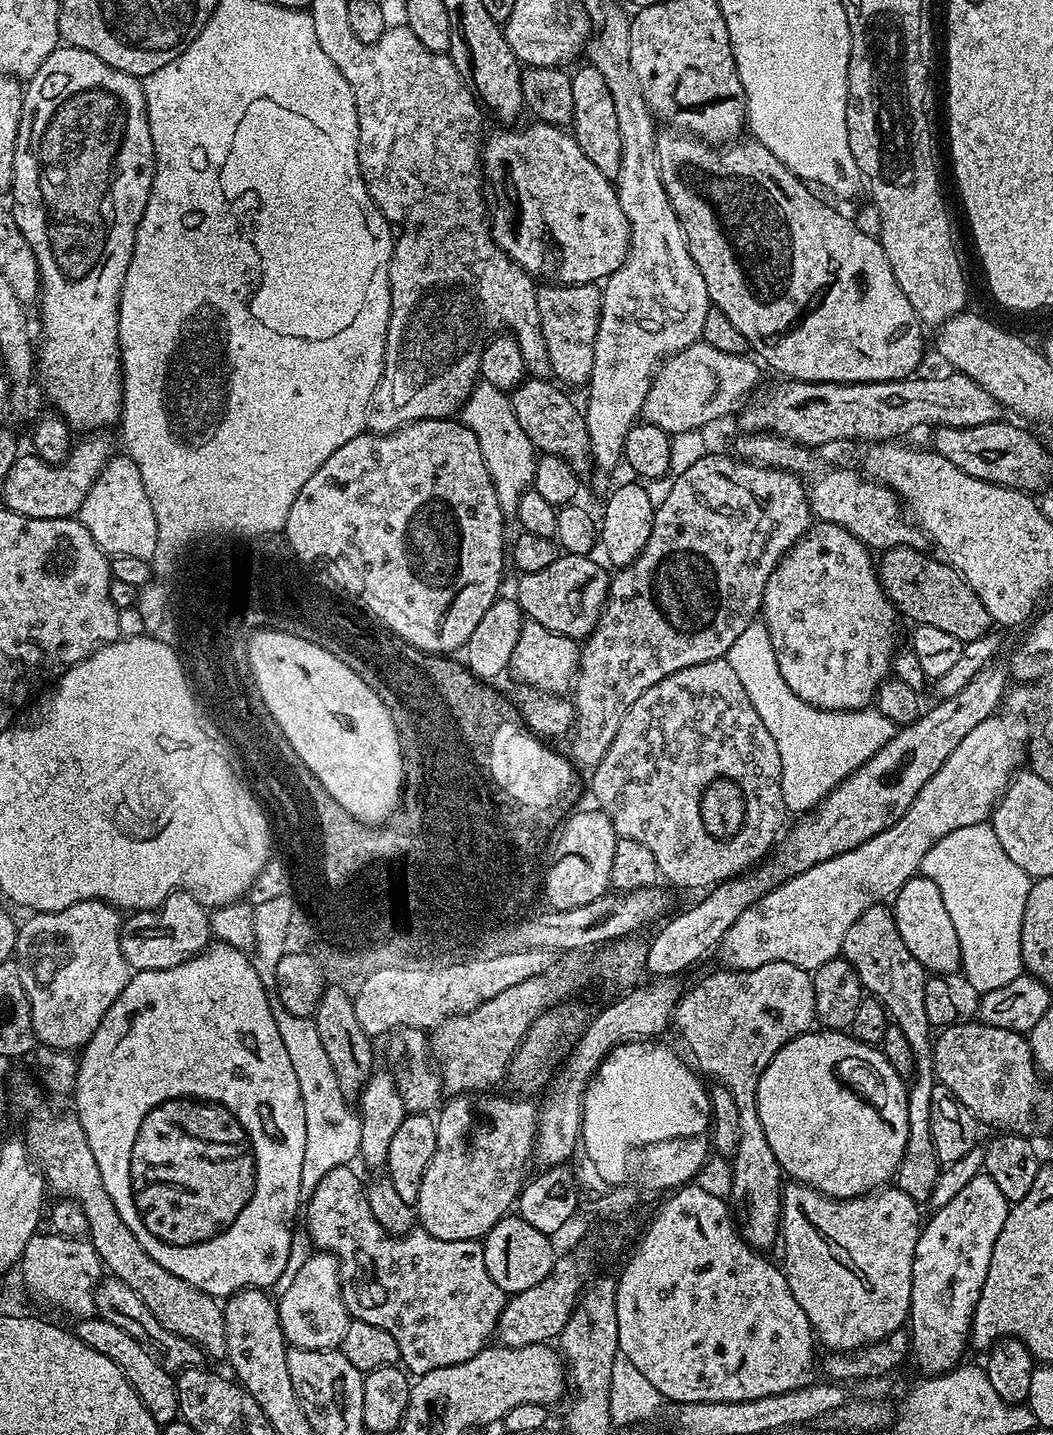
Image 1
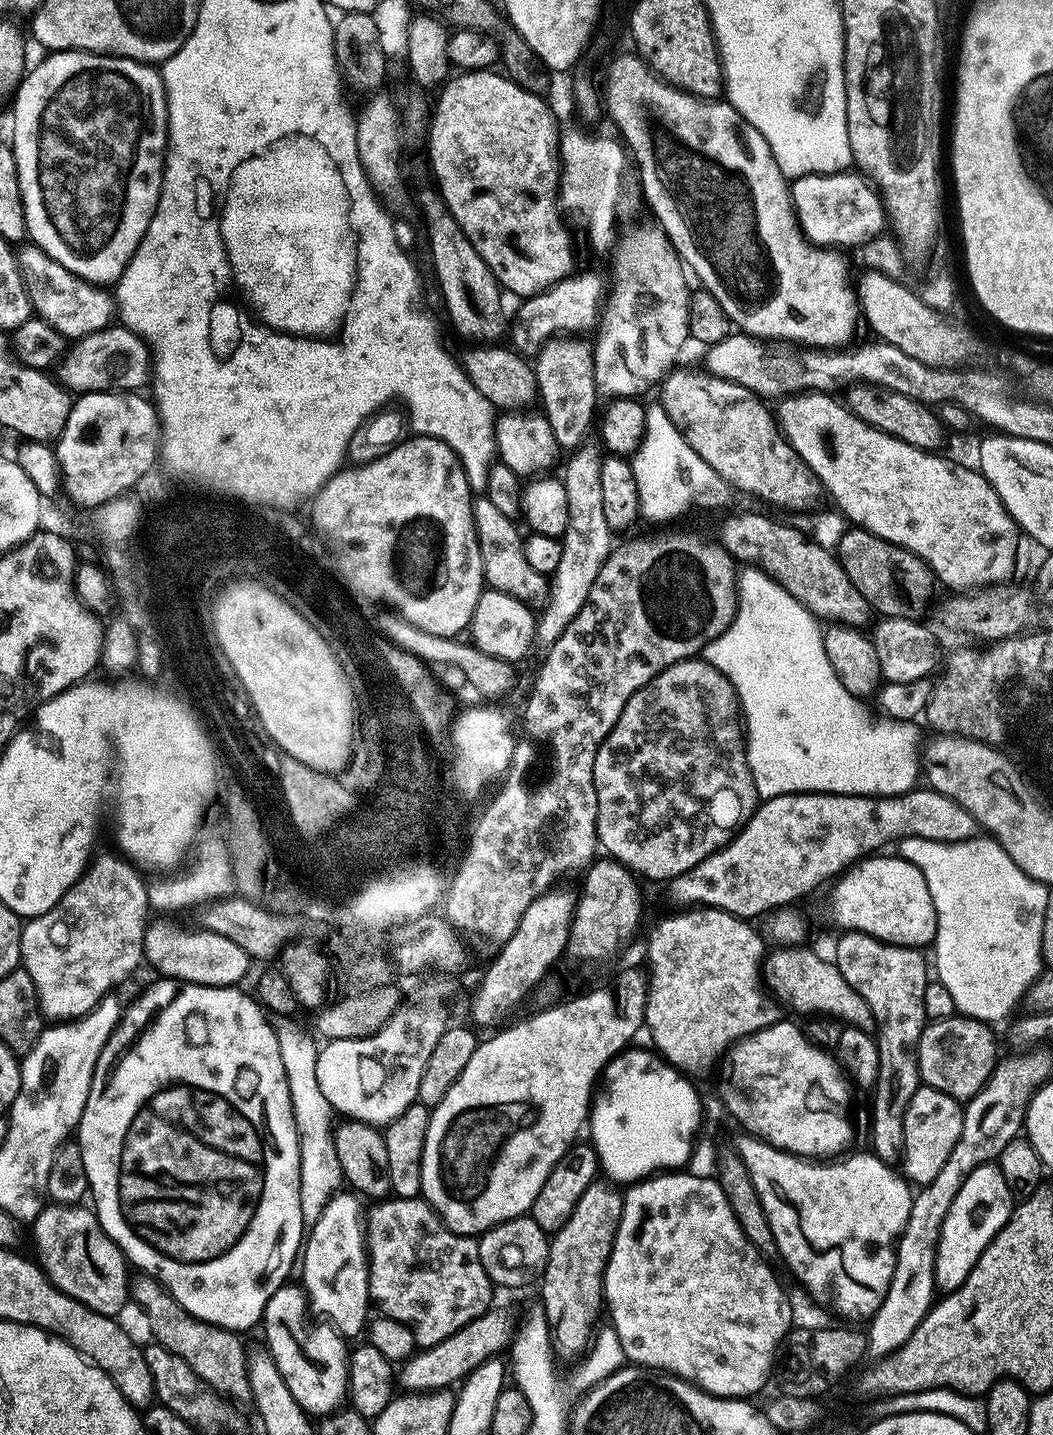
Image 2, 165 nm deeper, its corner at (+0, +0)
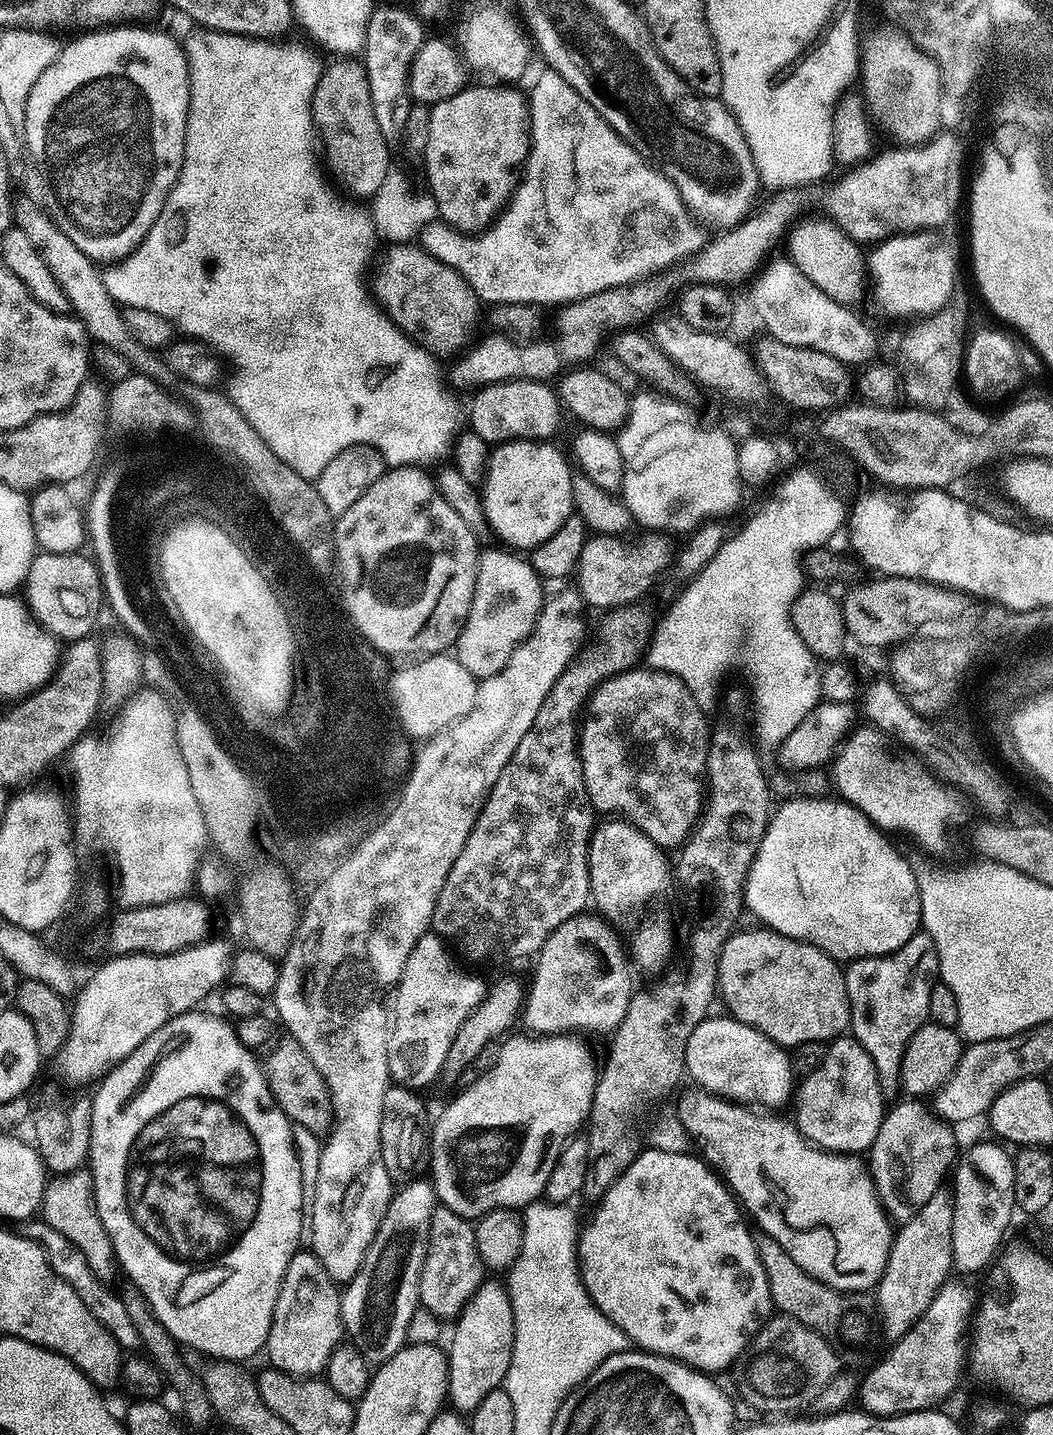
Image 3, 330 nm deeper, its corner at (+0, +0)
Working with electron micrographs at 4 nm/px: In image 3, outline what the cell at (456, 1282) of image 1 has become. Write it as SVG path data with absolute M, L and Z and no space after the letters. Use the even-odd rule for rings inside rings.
M438 1206L432 1211L428 1226L428 1252L424 1256L424 1265L420 1271L420 1304L430 1314L441 1318L455 1318L468 1305L471 1298L486 1279L486 1269L478 1254L476 1245L476 1230L471 1219L454 1214L454 1210Z

